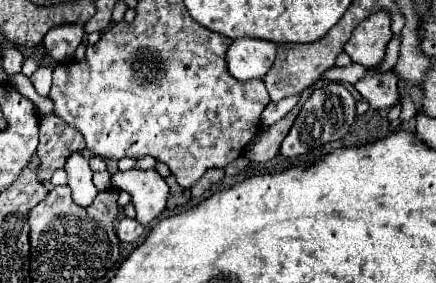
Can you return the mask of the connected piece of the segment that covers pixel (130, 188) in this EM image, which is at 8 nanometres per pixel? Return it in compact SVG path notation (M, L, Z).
M153 169L117 171L115 175L111 175L111 185L113 185L113 189L127 191L131 195L131 203L137 213L135 219L141 225L149 225L165 209L169 187L167 187L165 179Z

